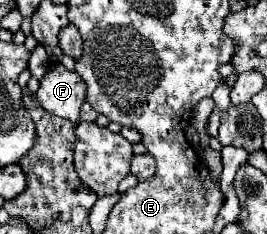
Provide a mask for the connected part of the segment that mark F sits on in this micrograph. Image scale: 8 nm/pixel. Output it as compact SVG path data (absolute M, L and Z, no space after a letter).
M51 64L41 78L35 98L55 116L79 122L79 110L85 102L85 84L73 70L67 70L61 64Z

